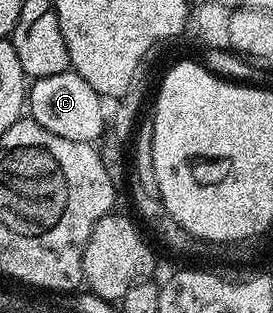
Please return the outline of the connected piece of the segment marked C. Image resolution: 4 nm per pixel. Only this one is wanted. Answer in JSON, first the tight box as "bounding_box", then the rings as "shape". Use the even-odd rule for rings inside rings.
{"bounding_box":[28,69,108,143],"shape":[[[72,69],[56,73],[52,77],[33,80],[28,87],[29,118],[48,129],[48,133],[56,133],[56,137],[68,137],[68,141],[94,143],[102,139],[108,127],[108,118],[102,112],[102,103],[103,96]]]}

